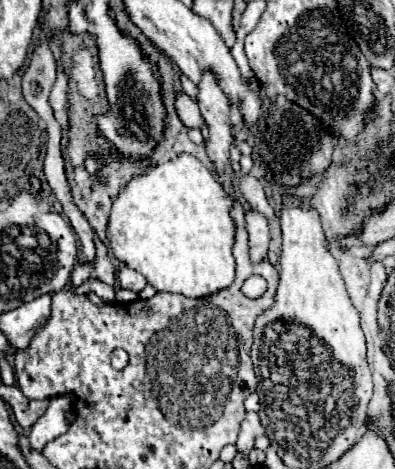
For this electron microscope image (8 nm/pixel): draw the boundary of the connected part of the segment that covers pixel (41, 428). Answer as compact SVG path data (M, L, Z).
M54 396L54 398L50 398L50 408L32 426L32 432L30 432L30 446L32 446L32 450L42 452L42 448L48 442L52 442L54 438L62 436L68 430L68 422L66 422L66 416L64 416L68 408L70 408L68 396Z

